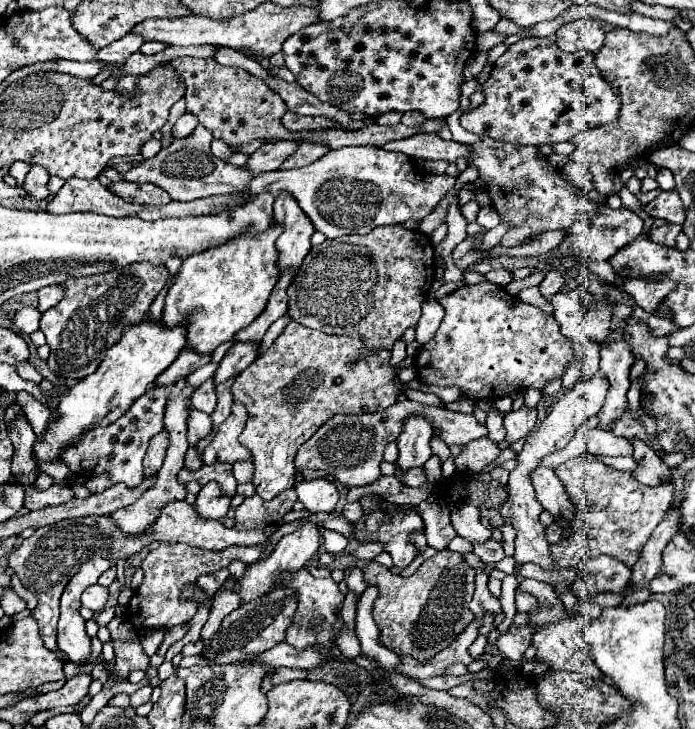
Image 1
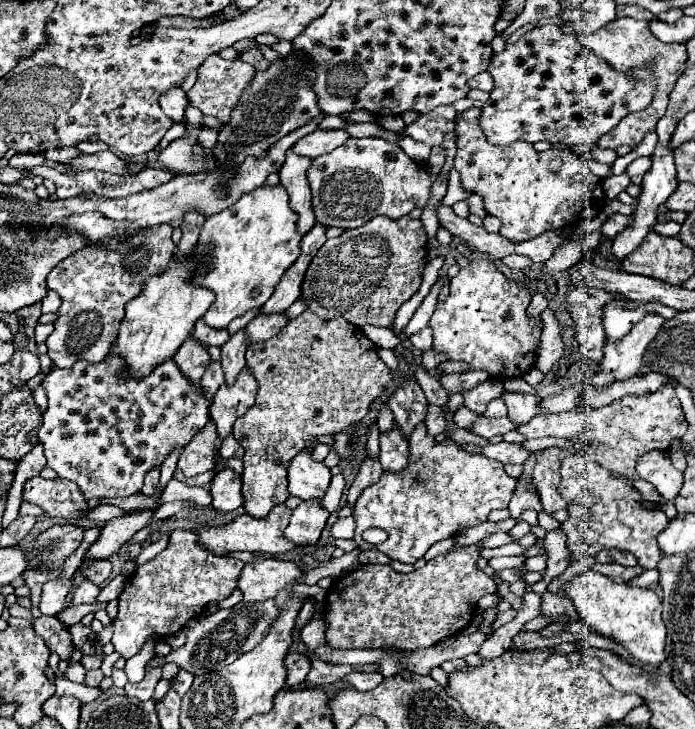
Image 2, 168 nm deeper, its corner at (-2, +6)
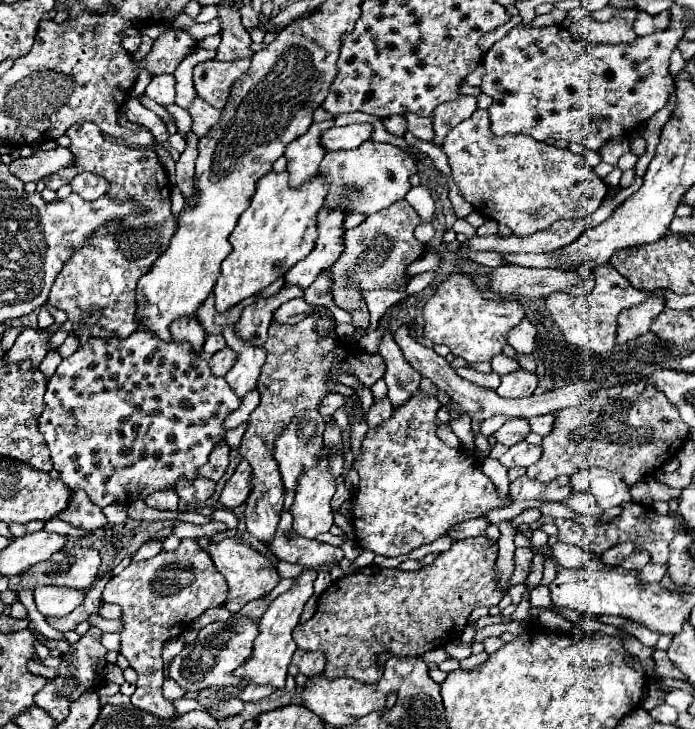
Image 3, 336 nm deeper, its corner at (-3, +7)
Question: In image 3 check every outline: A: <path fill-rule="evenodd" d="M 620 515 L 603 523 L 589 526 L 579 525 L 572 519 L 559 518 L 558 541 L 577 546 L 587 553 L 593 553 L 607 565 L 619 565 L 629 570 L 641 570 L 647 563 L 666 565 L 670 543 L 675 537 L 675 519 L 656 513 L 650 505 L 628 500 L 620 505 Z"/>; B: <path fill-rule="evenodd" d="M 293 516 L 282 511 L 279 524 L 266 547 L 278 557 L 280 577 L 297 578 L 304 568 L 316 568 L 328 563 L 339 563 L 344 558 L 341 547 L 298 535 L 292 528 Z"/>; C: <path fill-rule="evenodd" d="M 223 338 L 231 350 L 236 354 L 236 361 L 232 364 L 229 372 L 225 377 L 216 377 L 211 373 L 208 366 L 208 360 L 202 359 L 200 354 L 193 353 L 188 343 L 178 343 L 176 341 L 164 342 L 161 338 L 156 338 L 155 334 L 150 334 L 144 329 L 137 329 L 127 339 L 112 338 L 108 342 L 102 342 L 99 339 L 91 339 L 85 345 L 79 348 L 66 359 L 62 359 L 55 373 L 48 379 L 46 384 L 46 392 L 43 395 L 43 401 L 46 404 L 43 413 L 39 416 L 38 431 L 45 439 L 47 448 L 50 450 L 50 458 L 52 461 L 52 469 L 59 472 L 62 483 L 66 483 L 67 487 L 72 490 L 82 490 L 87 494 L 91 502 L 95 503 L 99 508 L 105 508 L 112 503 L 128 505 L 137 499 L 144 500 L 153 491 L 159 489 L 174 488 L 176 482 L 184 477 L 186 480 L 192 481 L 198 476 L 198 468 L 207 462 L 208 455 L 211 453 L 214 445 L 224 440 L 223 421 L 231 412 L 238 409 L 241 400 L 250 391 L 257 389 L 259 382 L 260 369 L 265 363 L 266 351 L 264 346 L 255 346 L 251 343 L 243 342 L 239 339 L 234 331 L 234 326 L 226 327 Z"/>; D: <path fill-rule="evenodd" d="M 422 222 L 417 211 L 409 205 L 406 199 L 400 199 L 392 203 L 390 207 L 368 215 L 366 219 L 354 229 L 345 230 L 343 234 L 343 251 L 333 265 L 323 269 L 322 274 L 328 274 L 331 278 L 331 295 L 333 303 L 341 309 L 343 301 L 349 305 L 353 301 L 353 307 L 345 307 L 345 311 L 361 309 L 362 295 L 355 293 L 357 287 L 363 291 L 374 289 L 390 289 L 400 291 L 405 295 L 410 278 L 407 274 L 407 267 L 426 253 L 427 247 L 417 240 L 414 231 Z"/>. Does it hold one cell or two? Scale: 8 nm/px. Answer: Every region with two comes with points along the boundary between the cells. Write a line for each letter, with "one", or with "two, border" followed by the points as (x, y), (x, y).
A: two, border (600, 557), (610, 546), (629, 541), (645, 550), (650, 557), (650, 562)
B: two, border (279, 560), (297, 563), (303, 568)
C: two, border (224, 377), (224, 380), (240, 400)
D: one

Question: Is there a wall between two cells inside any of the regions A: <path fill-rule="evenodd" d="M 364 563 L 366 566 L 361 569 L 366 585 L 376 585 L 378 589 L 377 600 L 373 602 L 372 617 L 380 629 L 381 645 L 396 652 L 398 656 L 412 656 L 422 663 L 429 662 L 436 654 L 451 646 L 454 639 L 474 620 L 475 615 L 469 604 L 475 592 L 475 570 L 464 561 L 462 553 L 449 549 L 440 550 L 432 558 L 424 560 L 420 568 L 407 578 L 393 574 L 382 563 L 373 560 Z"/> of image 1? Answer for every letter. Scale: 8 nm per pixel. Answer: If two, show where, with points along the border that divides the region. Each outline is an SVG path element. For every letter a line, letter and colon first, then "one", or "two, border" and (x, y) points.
A: one

